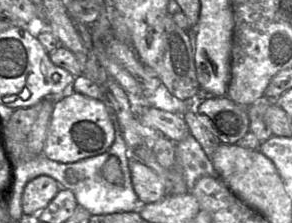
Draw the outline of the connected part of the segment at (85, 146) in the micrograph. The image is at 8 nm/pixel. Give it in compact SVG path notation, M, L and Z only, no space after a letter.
M69 89L55 103L46 133L43 155L59 163L74 163L106 152L114 137L115 129L106 103Z

